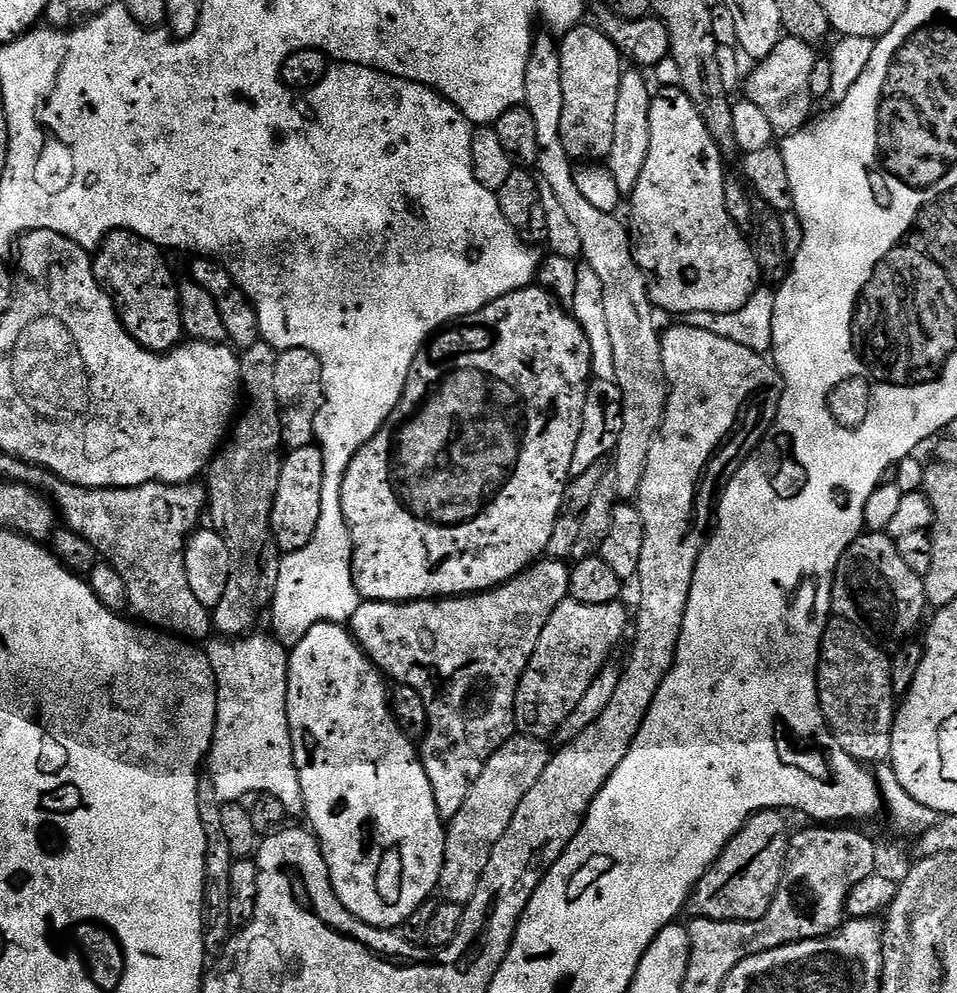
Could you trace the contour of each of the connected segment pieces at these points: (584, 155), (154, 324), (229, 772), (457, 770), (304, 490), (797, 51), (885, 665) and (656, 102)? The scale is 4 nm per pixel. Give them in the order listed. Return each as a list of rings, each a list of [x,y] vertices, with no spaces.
[[[588,22],[563,33],[559,41],[562,66],[562,146],[573,162],[604,162],[614,146],[614,109],[622,75],[620,52]]]
[[[110,232],[101,240],[99,248],[95,249],[92,261],[96,280],[111,298],[122,326],[131,334],[134,342],[138,342],[146,350],[161,354],[172,351],[185,339],[178,280],[172,277],[164,256],[165,253],[158,245],[143,240],[141,236],[135,236],[133,232]]]
[[[256,635],[216,638],[207,645],[208,661],[216,679],[216,725],[212,749],[206,757],[206,776],[212,781],[216,796],[221,802],[240,802],[245,799],[243,796],[263,794],[278,798],[289,817],[303,817],[304,795],[292,753],[286,706],[290,652],[271,635],[268,635],[269,637]]]
[[[541,559],[531,568],[523,571],[505,584],[497,584],[495,588],[489,588],[487,592],[465,594],[455,598],[429,598],[426,600],[364,600],[354,610],[350,621],[350,631],[356,643],[360,645],[373,664],[380,669],[385,677],[391,678],[396,684],[405,684],[414,690],[418,690],[428,700],[428,728],[424,731],[418,744],[420,761],[426,770],[426,778],[430,778],[430,786],[434,790],[434,802],[441,820],[447,822],[462,810],[462,802],[466,802],[466,794],[470,794],[470,786],[478,774],[482,774],[482,766],[486,766],[488,759],[507,742],[511,736],[517,735],[516,731],[516,691],[520,685],[522,674],[534,654],[534,646],[538,646],[538,638],[542,638],[542,630],[546,622],[550,622],[550,614],[561,602],[569,599],[568,583],[570,582],[570,568],[563,560]]]
[[[315,443],[307,444],[301,448],[293,448],[283,457],[284,465],[280,471],[280,478],[278,480],[278,494],[274,496],[274,506],[270,514],[270,526],[274,534],[274,542],[280,547],[281,553],[287,554],[290,552],[297,552],[302,550],[302,546],[306,546],[306,542],[310,542],[310,538],[314,538],[314,530],[318,530],[318,514],[322,514],[322,478],[324,477],[324,451]]]
[[[785,35],[770,50],[765,60],[759,61],[752,73],[747,73],[746,99],[754,102],[766,114],[770,126],[774,126],[777,137],[792,136],[809,123],[808,115],[812,112],[814,101],[810,94],[810,74],[814,71],[818,56],[814,54],[813,45],[805,40],[799,40],[793,36]]]
[[[839,618],[829,619],[820,639],[820,666],[816,669],[820,709],[824,711],[824,720],[828,723],[829,730],[835,734],[838,746],[842,746],[842,750],[846,750],[850,758],[859,760],[865,766],[879,766],[892,754],[892,727],[896,721],[898,704],[890,682],[892,661],[889,653],[884,653],[883,650],[885,651],[875,639],[869,638],[856,625]]]
[[[679,86],[674,88],[660,88],[658,94],[653,95],[650,106],[650,154],[646,154],[646,166],[642,166],[642,174],[638,178],[638,186],[634,186],[630,203],[632,203],[632,224],[630,228],[634,236],[634,251],[636,261],[648,281],[648,294],[652,297],[653,305],[664,312],[733,312],[742,306],[761,287],[762,273],[758,262],[752,253],[752,246],[747,235],[744,236],[736,229],[732,216],[728,213],[728,196],[724,193],[724,164],[725,157],[720,154],[720,147],[710,138],[710,130],[706,130],[706,122],[702,122],[702,114],[694,110],[694,102]]]

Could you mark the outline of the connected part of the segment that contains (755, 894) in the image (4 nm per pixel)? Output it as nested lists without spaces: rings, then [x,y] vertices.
[[[780,810],[757,812],[749,816],[739,834],[722,850],[719,858],[692,889],[687,911],[705,920],[757,920],[770,910],[770,902],[782,878],[784,859],[788,853],[790,827]]]

